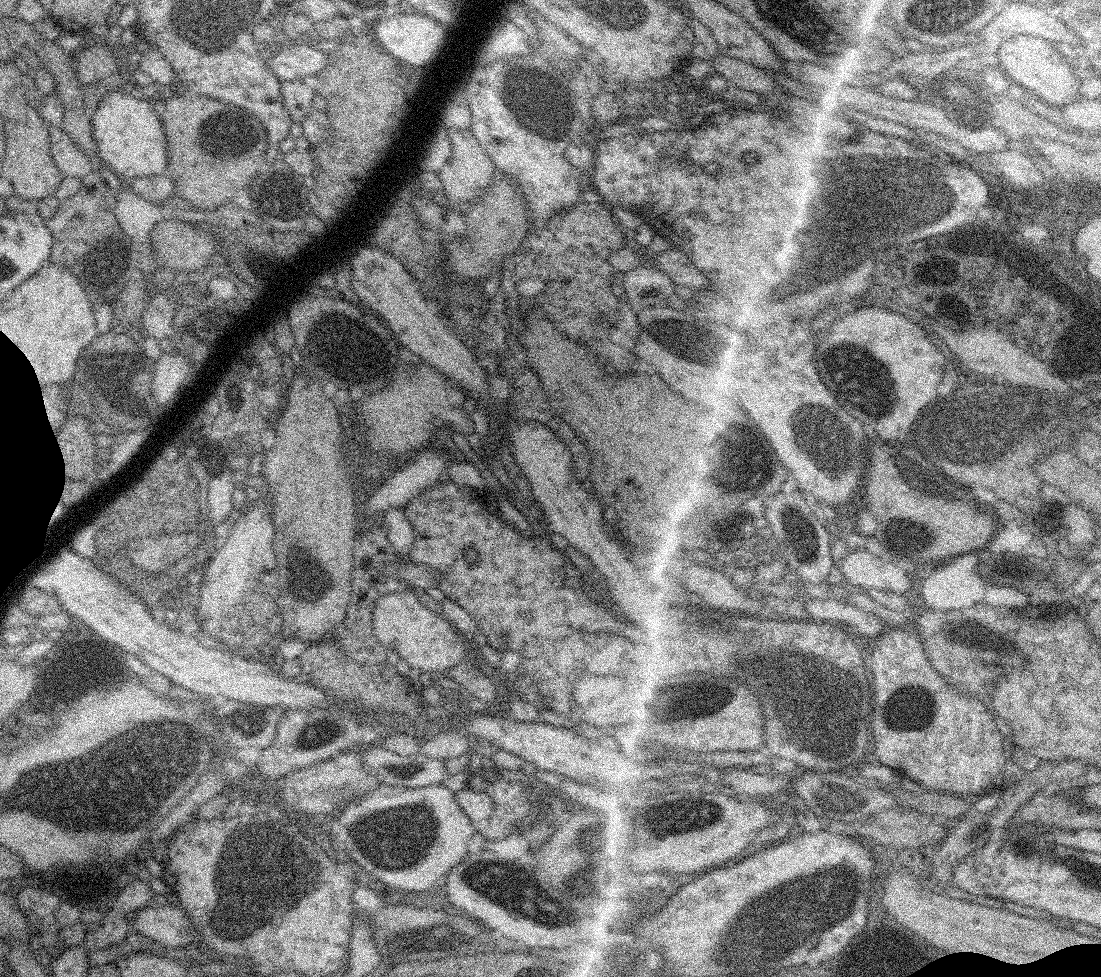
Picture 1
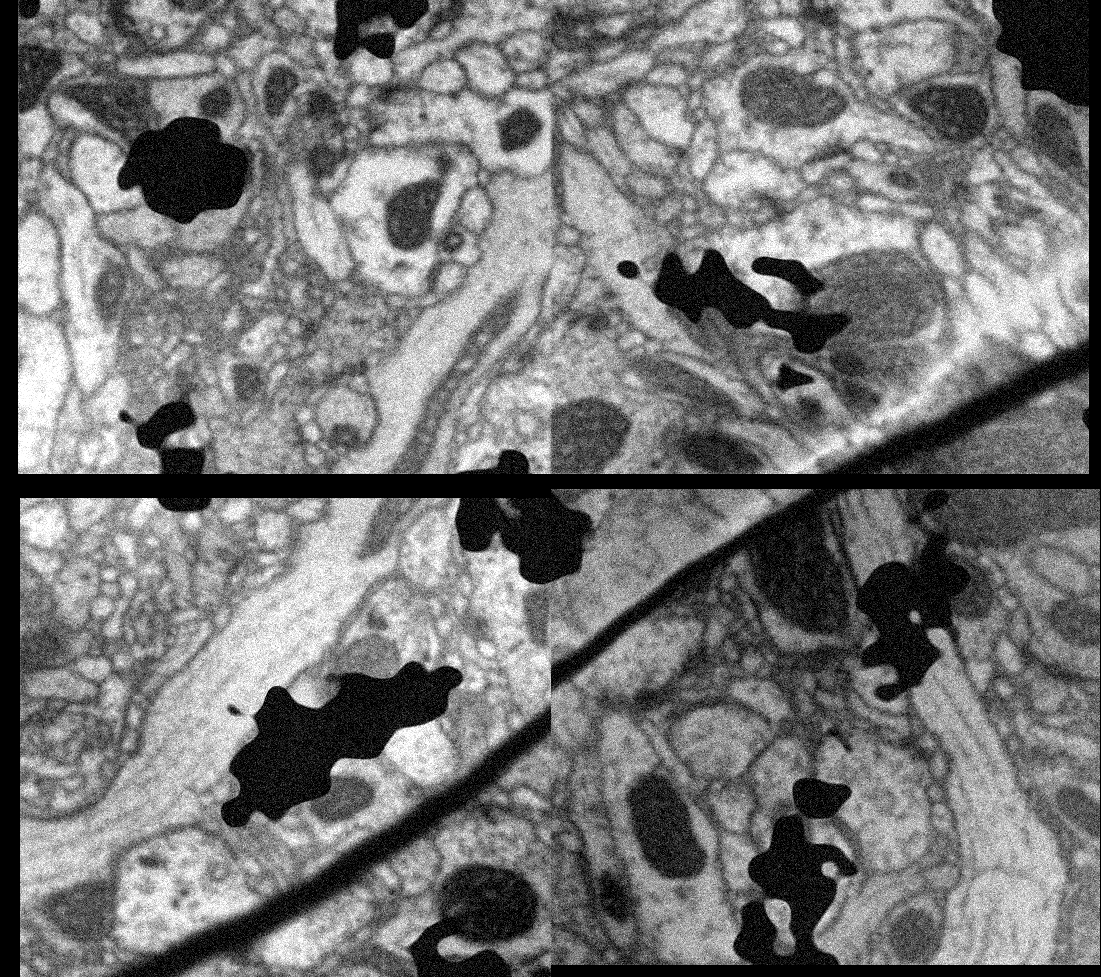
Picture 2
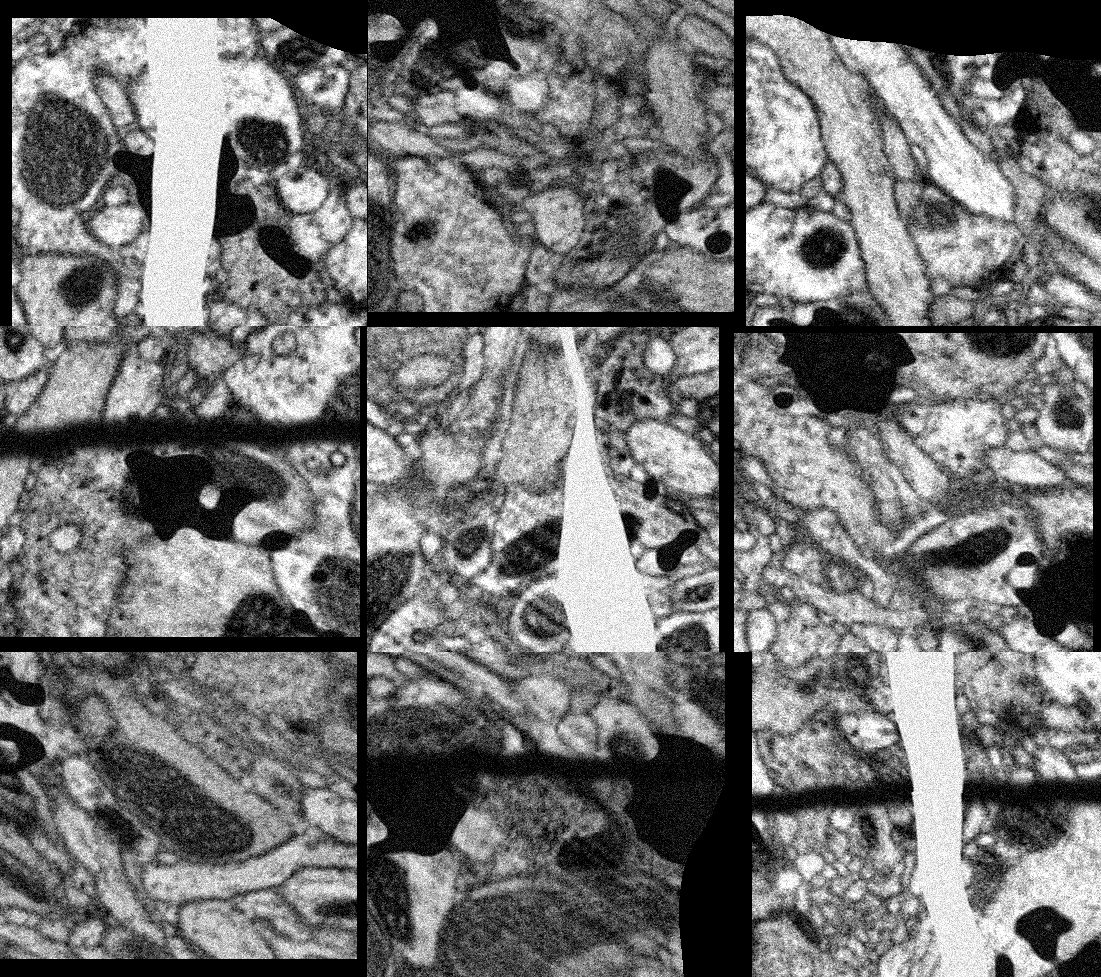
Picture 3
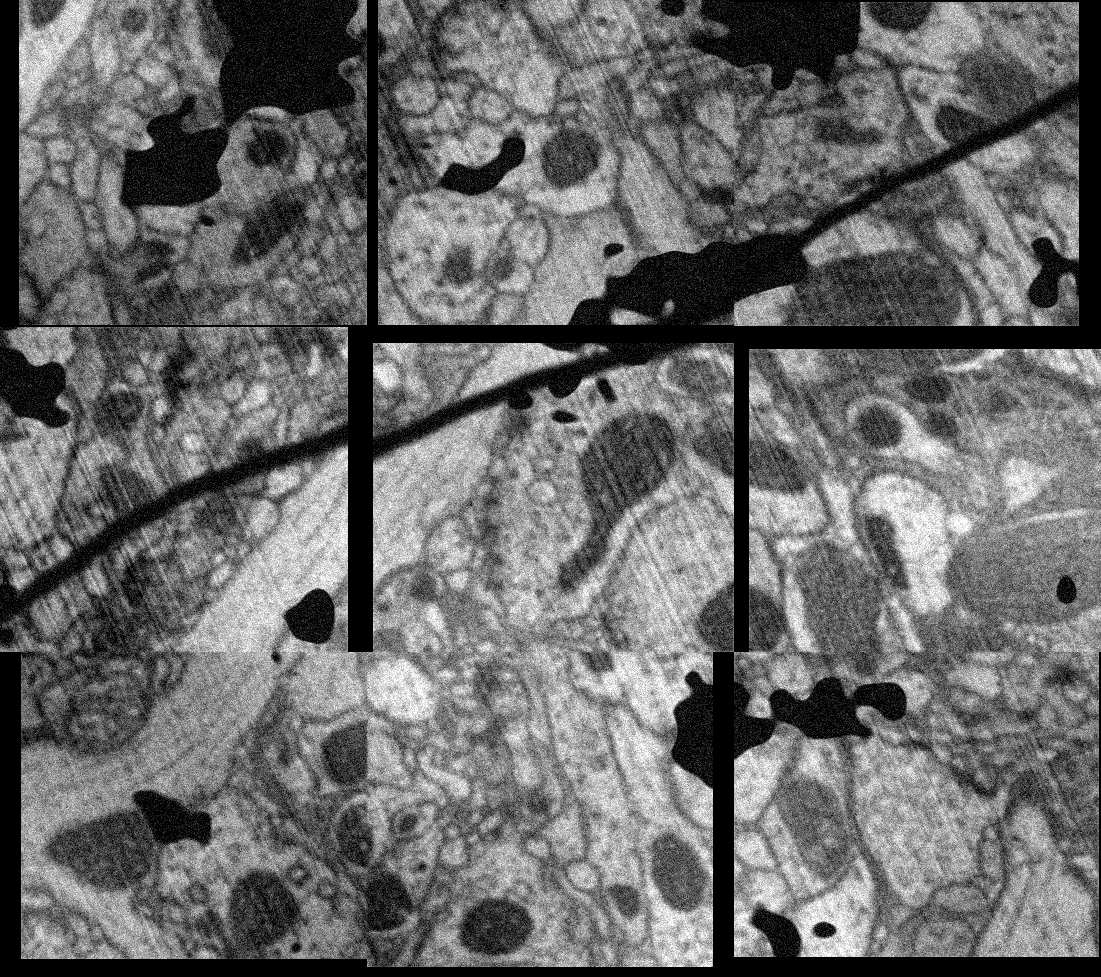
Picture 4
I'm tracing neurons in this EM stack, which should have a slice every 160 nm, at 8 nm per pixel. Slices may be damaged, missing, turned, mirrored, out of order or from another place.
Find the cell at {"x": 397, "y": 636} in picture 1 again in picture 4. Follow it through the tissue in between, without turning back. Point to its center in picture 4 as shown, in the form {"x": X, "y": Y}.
{"x": 399, "y": 689}

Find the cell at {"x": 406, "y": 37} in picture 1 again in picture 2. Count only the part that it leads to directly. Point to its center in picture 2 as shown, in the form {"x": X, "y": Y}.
{"x": 369, "y": 68}

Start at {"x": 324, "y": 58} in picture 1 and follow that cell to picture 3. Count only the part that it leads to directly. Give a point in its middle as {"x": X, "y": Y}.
{"x": 116, "y": 226}

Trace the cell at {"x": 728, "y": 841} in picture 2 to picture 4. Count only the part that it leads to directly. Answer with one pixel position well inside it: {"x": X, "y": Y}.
{"x": 767, "y": 890}

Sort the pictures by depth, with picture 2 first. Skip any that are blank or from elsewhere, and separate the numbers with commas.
2, 4, 3, 1

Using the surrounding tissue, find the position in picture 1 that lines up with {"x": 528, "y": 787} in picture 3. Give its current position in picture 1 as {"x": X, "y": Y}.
{"x": 1013, "y": 295}

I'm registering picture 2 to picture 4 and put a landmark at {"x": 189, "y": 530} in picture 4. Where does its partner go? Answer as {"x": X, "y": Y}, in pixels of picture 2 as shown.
{"x": 189, "y": 562}

